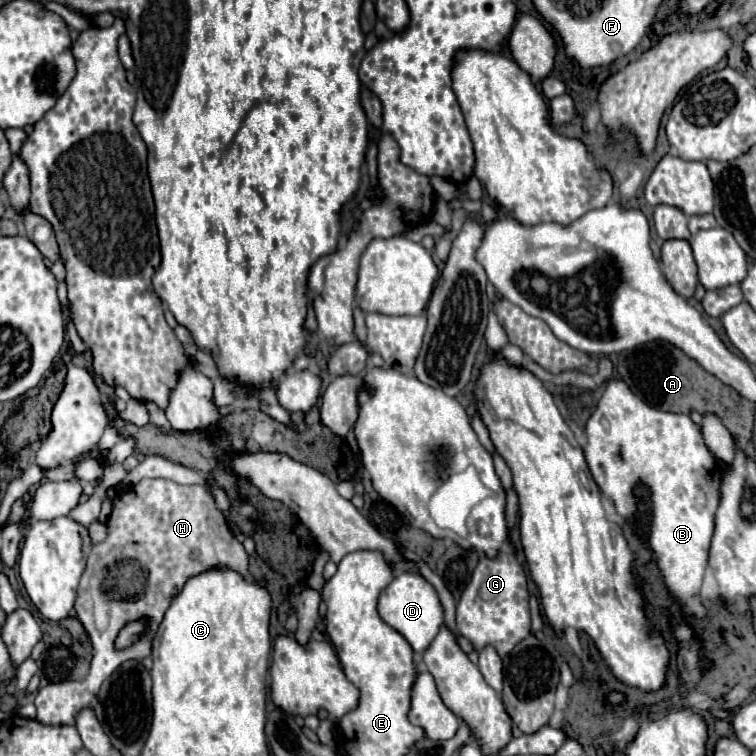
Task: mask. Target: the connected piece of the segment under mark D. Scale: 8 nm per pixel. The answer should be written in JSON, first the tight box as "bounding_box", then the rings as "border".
{"bounding_box":[379,572,443,652],"border":[[[399,572],[395,574],[393,582],[381,592],[379,596],[379,616],[395,628],[399,634],[405,636],[405,640],[411,644],[413,652],[423,652],[433,638],[439,632],[439,626],[443,624],[443,608],[437,598],[437,592],[433,586],[419,574],[411,572]]]}

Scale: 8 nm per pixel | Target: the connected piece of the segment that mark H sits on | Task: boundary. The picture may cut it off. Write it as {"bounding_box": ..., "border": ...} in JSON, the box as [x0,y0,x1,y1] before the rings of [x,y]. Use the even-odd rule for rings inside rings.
{"bounding_box":[35,478,251,724],"border":[[[143,478],[135,486],[121,490],[113,498],[113,512],[107,520],[107,538],[101,548],[101,556],[107,558],[107,562],[121,560],[121,564],[113,564],[113,568],[105,568],[105,572],[101,572],[103,568],[89,564],[77,588],[77,618],[85,626],[93,646],[91,668],[83,680],[87,687],[73,680],[63,680],[41,688],[35,698],[37,720],[41,724],[73,724],[75,714],[97,698],[103,680],[107,680],[125,660],[143,660],[151,656],[155,630],[159,628],[165,610],[189,578],[213,568],[229,568],[245,580],[251,580],[249,556],[243,544],[233,536],[227,520],[215,508],[211,494],[203,486],[181,486],[173,480]],[[133,560],[137,564],[133,564]],[[141,566],[149,570],[147,594],[131,602],[133,596],[141,596],[141,592],[145,592],[145,568]],[[137,620],[147,620],[149,632],[139,636],[139,640],[129,648],[117,650],[117,634],[129,622]]]}

